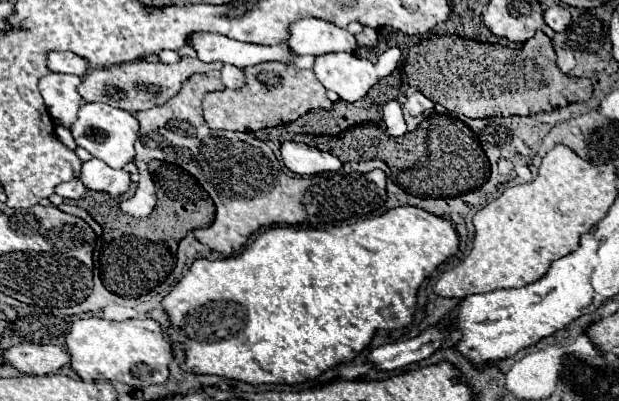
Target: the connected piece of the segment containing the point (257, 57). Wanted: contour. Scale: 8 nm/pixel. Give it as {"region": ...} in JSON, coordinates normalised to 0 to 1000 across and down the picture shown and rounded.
{"region":[[[313,82],[307,92],[307,117],[317,127],[320,147],[330,157],[359,152],[368,162],[401,167],[430,152],[456,152],[472,157],[478,142],[468,142],[468,122],[462,112],[404,112],[391,102],[378,102],[349,82]]]}

